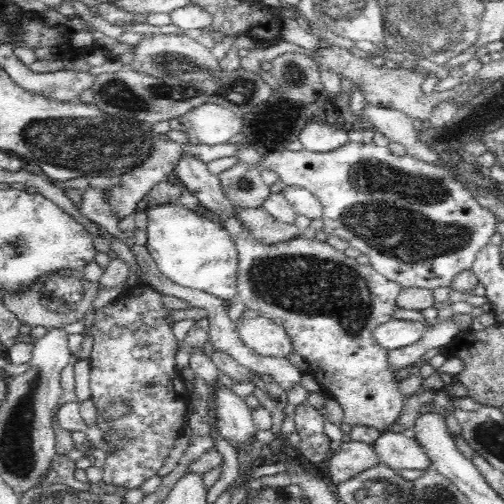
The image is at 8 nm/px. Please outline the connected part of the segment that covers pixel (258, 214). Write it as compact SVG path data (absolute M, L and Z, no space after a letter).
M262 206L256 209L236 207L235 211L238 212L239 220L244 228L248 229L256 240L264 243L266 247L278 242L290 242L303 234L303 231L295 224L283 224L274 220L262 209Z

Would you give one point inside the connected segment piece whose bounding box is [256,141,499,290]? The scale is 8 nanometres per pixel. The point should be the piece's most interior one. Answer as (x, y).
(422, 230)

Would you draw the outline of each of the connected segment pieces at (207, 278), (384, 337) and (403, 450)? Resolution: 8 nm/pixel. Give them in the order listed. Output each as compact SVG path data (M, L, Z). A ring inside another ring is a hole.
M178 203L151 207L148 211L146 250L159 271L181 287L200 290L233 301L237 298L238 251L230 233Z
M390 319L373 330L373 342L386 351L416 344L433 322L410 322Z
M381 433L373 443L378 458L394 470L422 470L431 468L430 457L416 442L402 433Z

